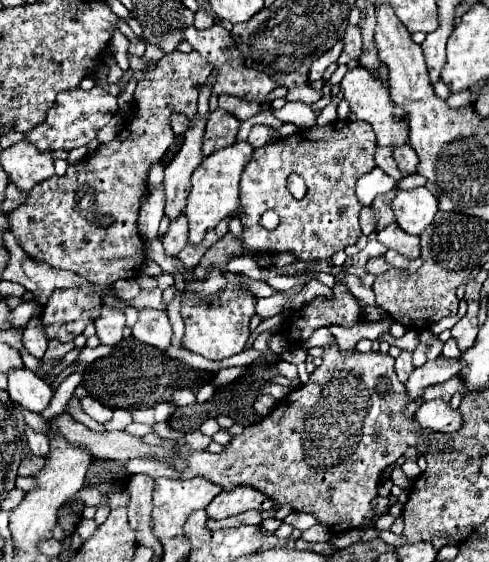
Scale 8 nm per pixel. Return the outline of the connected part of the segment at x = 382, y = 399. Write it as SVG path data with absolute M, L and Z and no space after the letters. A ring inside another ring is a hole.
M329 344L323 348L323 364L309 376L309 382L291 390L283 400L279 400L275 410L263 422L247 426L243 434L233 436L221 454L189 452L185 446L179 446L175 448L175 458L187 462L183 470L177 470L169 460L157 458L133 458L127 460L123 468L129 474L147 474L153 480L189 480L203 476L223 490L251 486L271 498L277 510L289 504L297 512L313 514L319 524L331 528L333 532L365 528L375 518L371 502L377 498L377 486L383 470L393 464L407 446L415 446L415 436L419 432L415 420L403 416L409 400L405 394L405 384L395 376L393 362L395 360L389 354L359 350L345 354L337 348L337 344Z

